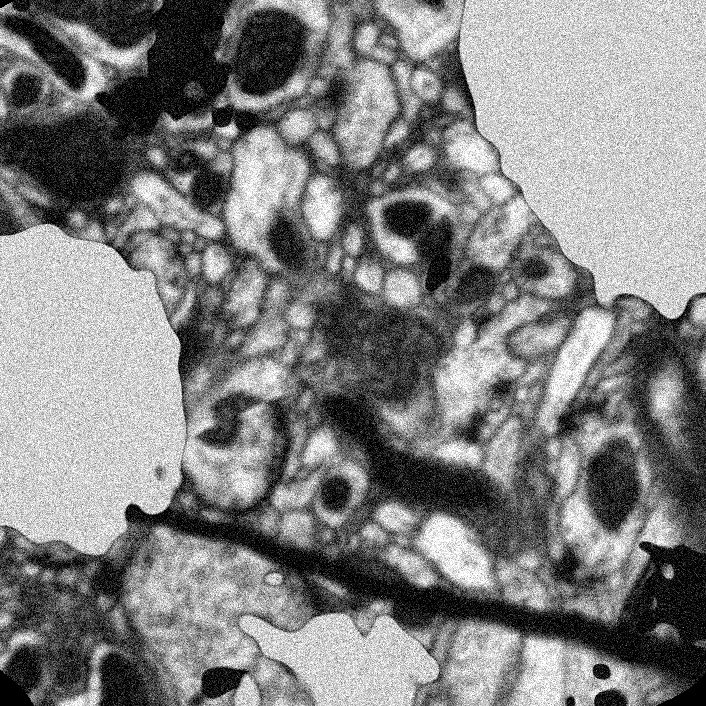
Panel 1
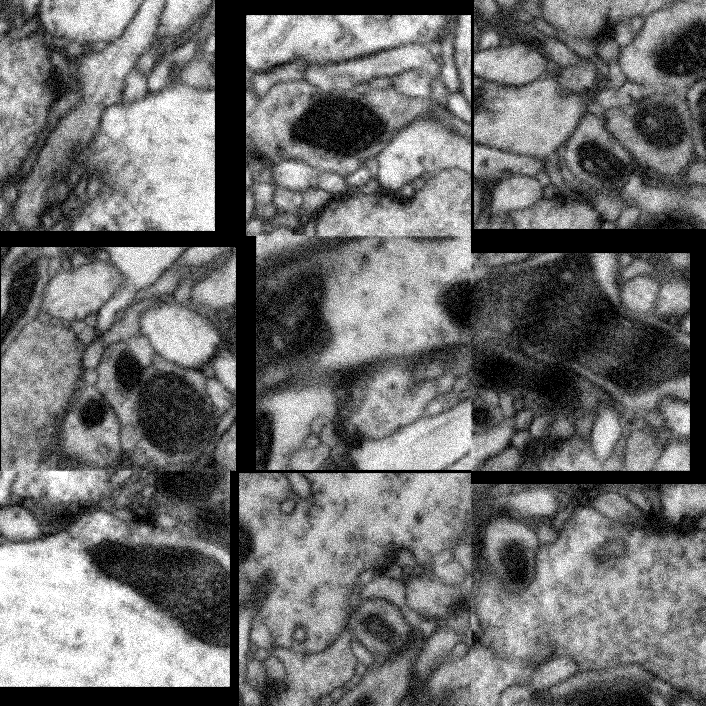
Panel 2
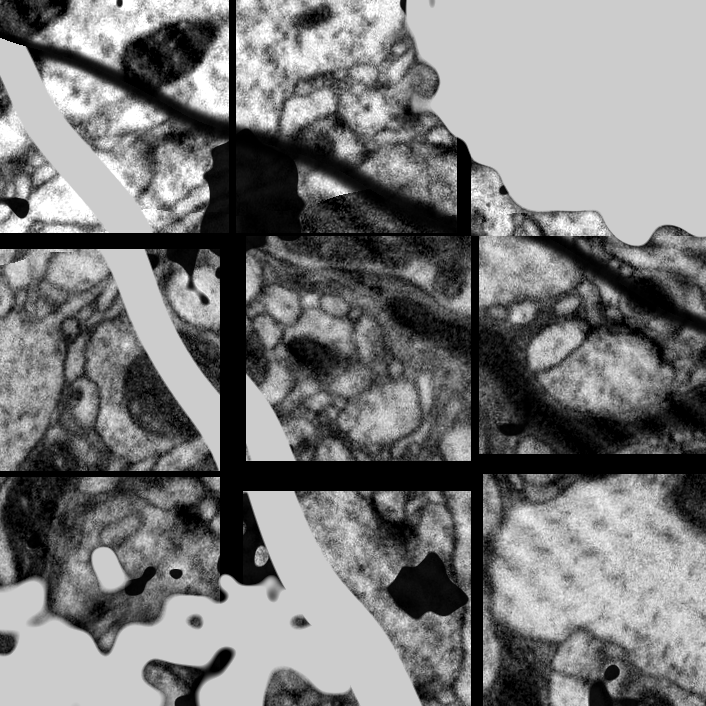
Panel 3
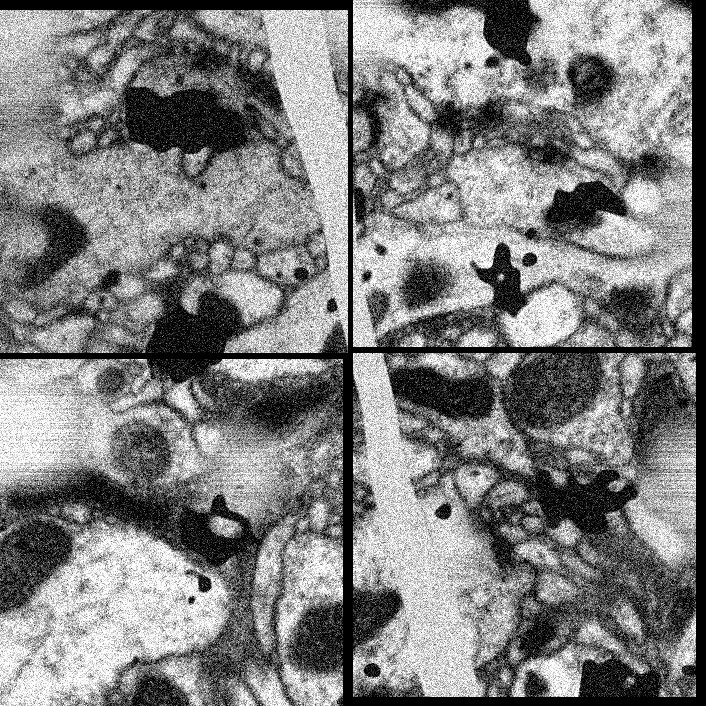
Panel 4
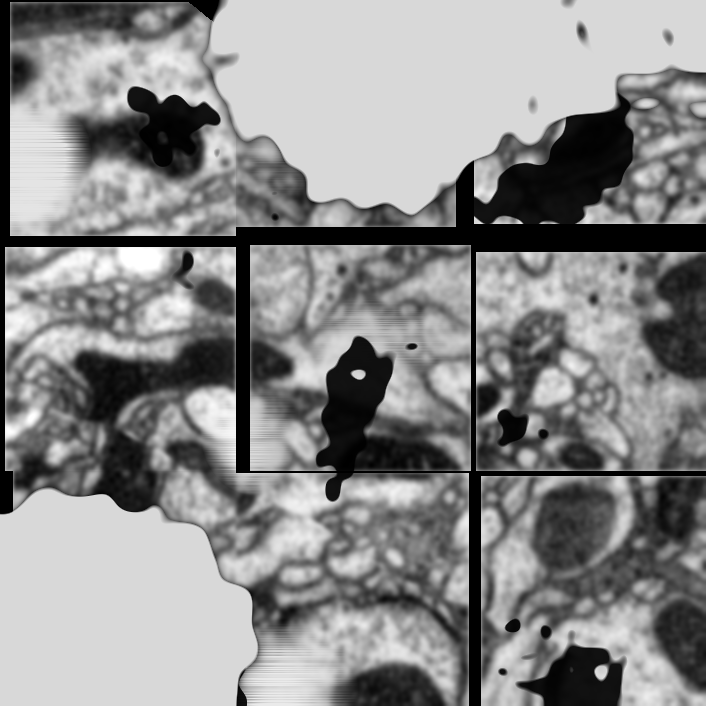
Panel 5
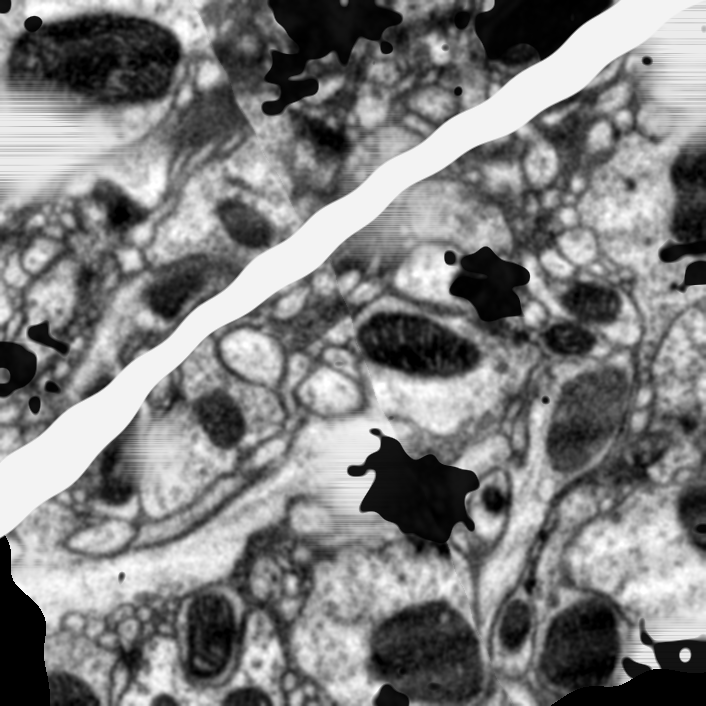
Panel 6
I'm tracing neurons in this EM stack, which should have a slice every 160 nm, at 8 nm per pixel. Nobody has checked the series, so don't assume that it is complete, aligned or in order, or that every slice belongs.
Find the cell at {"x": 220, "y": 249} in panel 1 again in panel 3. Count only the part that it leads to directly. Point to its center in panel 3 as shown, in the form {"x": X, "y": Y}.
{"x": 556, "y": 342}

